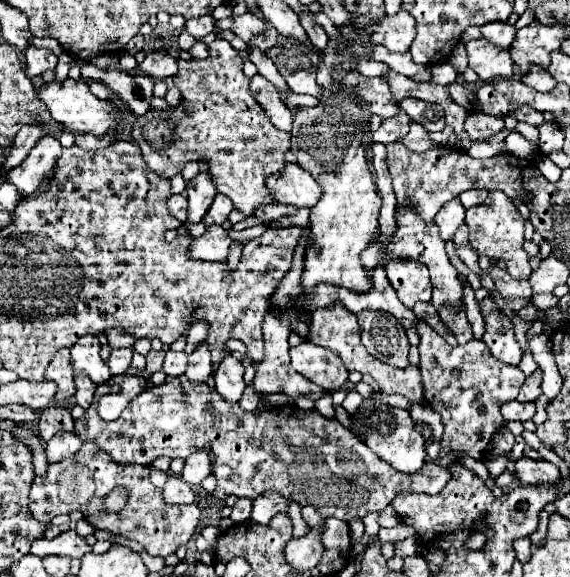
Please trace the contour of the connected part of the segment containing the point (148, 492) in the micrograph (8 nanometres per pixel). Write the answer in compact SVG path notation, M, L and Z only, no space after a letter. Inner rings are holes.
M85 442L83 448L61 460L59 464L49 464L45 476L35 476L29 510L35 520L49 522L59 514L71 514L75 510L83 512L85 520L101 530L111 530L119 536L139 542L151 556L169 556L175 554L179 546L185 546L199 526L199 508L197 504L189 506L169 506L163 502L163 494L149 480L149 466L125 464L119 466L113 458L101 450L95 442ZM117 486L127 488L129 495L126 506L119 514L109 514L103 506L103 498L113 492Z

